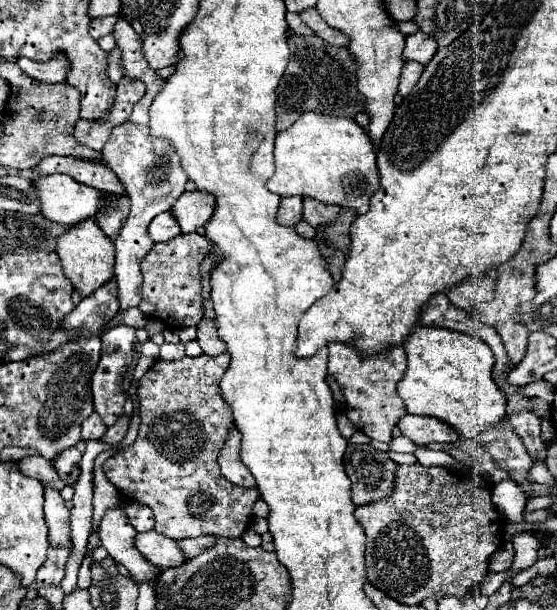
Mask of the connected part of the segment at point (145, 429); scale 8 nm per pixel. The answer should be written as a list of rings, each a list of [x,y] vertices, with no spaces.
[[[217,354],[217,356],[183,356],[181,360],[165,362],[157,360],[147,374],[139,380],[139,402],[141,402],[141,428],[137,440],[127,446],[125,450],[119,450],[113,458],[109,458],[103,466],[105,476],[111,480],[111,484],[129,500],[135,500],[139,504],[145,504],[155,514],[155,532],[169,536],[173,540],[183,538],[195,538],[203,534],[215,534],[215,536],[227,536],[227,538],[241,538],[241,534],[251,524],[251,508],[259,498],[259,490],[245,490],[229,484],[217,464],[217,456],[235,428],[231,408],[221,400],[219,396],[219,382],[223,378],[223,372],[229,366],[229,354]]]

